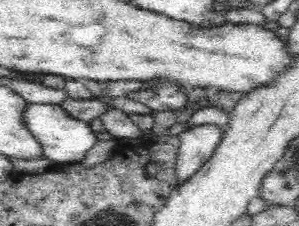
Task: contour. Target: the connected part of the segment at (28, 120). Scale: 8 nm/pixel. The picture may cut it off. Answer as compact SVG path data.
M27 104L21 115L23 128L38 142L44 158L60 164L80 163L98 141L89 124L73 120L59 105Z

